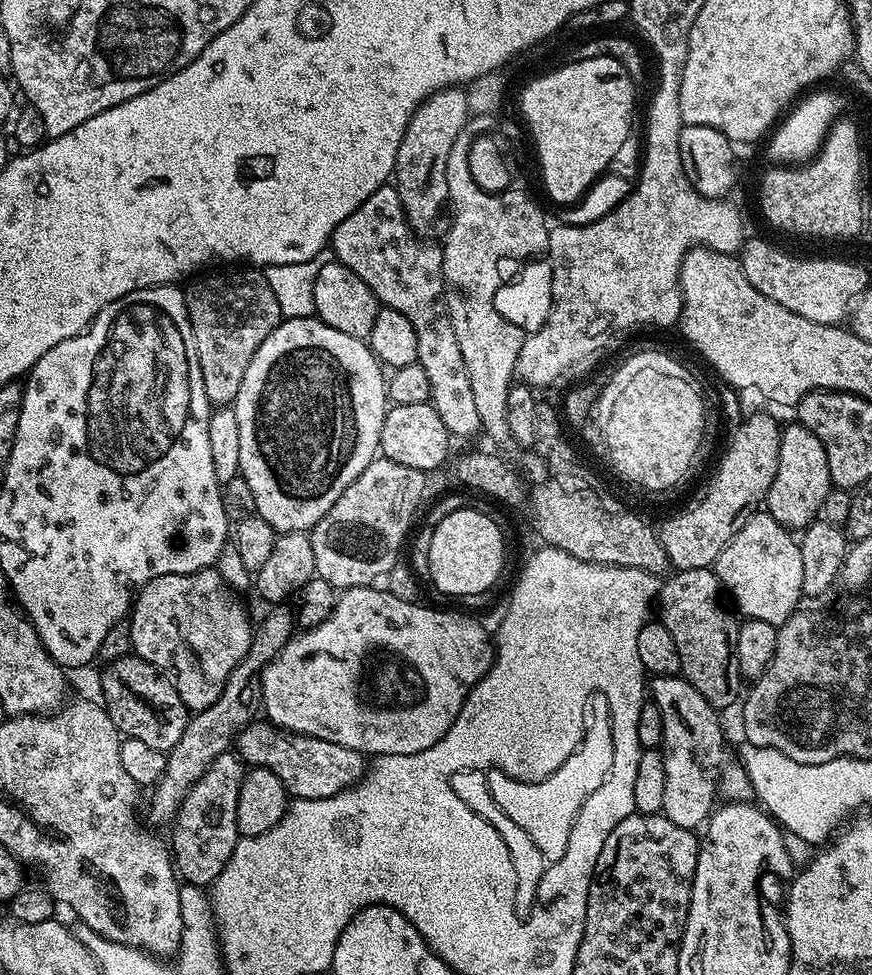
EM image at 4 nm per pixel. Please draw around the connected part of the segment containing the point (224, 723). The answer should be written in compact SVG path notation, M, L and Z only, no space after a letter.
M272 606L267 610L269 612L261 618L260 625L255 625L252 641L242 662L238 662L238 666L234 666L234 670L226 678L222 694L218 694L214 703L189 719L182 738L178 738L178 746L167 752L166 770L160 781L151 789L154 819L171 821L187 792L206 774L211 763L220 754L229 751L236 737L244 731L244 727L257 719L262 708L262 678L266 666L288 645L298 628L291 607Z

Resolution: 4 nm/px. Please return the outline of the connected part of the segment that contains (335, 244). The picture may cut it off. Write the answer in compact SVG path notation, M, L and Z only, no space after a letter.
M391 183L382 185L346 222L342 222L334 230L330 241L331 251L336 251L335 259L345 264L354 274L358 274L366 286L376 295L377 300L386 308L398 310L398 314L406 314L410 318L410 326L414 326L414 334L418 334L418 362L422 370L426 370L426 378L430 382L430 402L434 410L438 410L438 418L442 418L442 426L446 426L449 437L472 436L481 431L478 409L474 402L474 389L470 386L470 374L466 374L466 362L462 362L462 349L458 346L458 337L454 334L454 326L448 317L448 309L444 298L444 271L442 270L443 247L439 243L431 244L428 238L416 235L402 206L402 198L398 198L395 187Z

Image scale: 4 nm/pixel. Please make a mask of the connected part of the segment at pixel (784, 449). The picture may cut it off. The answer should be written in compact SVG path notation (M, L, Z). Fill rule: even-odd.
M798 422L784 424L780 434L780 445L778 446L778 474L774 474L774 482L768 491L766 511L769 516L789 530L803 530L813 523L821 515L821 508L826 502L826 496L834 488L830 478L830 462L826 462L826 450L822 442L806 426Z

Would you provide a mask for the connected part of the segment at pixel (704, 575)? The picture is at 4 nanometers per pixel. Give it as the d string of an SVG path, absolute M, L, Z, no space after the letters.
M712 568L673 571L660 585L658 620L666 626L666 630L670 630L670 638L674 638L674 646L678 646L680 672L684 679L690 682L690 686L694 686L694 690L698 690L698 694L702 694L702 698L706 698L706 702L710 702L717 710L730 707L735 702L736 695L738 700L741 695L740 684L742 685L736 653L738 620L733 609L726 603L725 593L721 589L720 579L716 577L715 571Z

